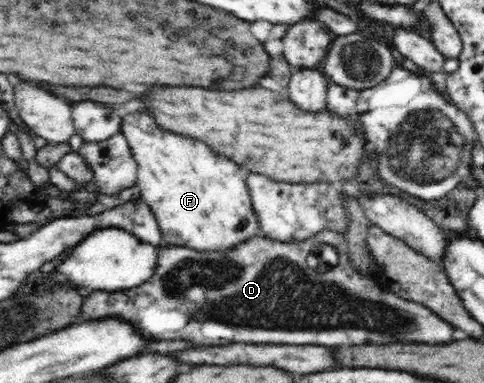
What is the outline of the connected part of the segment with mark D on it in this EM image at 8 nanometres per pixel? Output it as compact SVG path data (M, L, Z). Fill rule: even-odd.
M324 230L320 234L313 235L311 238L296 243L276 242L273 239L265 236L255 236L248 242L237 246L230 253L204 253L193 251L182 246L163 246L159 249L159 265L156 266L154 277L150 278L138 287L124 290L121 292L105 292L100 290L88 291L84 294L84 299L81 305L81 314L84 319L106 319L106 317L119 317L121 321L128 322L144 339L184 339L184 341L192 341L192 343L202 343L202 345L226 345L226 343L280 343L280 345L288 345L288 343L296 343L296 345L304 345L304 343L314 343L314 345L348 345L348 343L448 343L452 339L452 327L448 322L445 322L439 315L436 315L429 307L425 305L398 297L394 292L379 288L376 281L370 276L364 276L356 269L349 259L350 246L347 245L344 234L338 234L336 231ZM314 244L326 244L333 247L338 252L338 263L327 269L326 271L314 272L314 269L308 266L307 257L310 255ZM192 317L196 317L200 323L188 323Z

